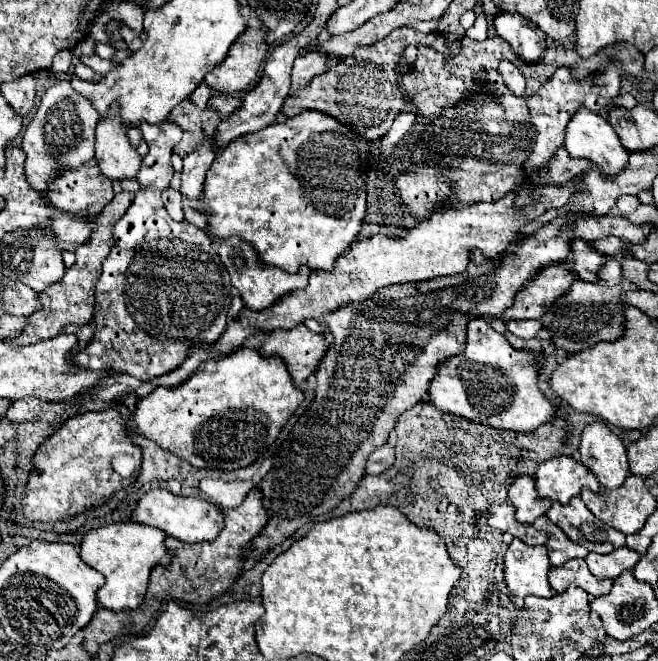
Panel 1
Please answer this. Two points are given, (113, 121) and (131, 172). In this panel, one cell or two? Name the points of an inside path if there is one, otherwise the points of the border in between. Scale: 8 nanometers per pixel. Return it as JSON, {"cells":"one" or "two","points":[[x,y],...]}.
{"cells":"one","points":[[113,147]]}

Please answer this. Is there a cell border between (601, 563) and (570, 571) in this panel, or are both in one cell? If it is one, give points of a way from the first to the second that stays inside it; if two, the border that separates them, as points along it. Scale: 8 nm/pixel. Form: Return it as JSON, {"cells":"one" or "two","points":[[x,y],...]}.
{"cells":"two","points":[[585,559],[585,562],[587,563],[589,570],[597,578],[600,578],[601,580],[613,580]]}

